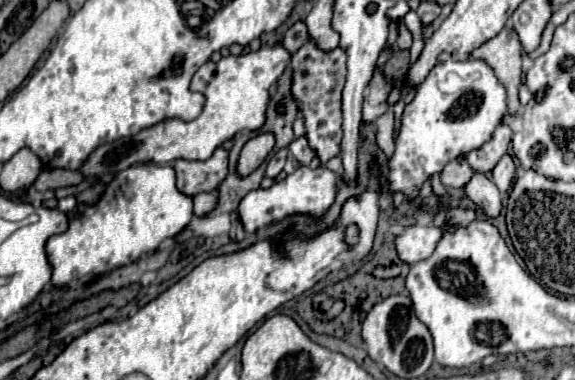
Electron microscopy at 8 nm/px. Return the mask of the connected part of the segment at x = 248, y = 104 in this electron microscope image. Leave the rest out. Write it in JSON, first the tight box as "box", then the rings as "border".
{"box":[80,39,292,179],"border":[[[280,39],[278,45],[266,43],[258,51],[228,55],[222,57],[218,63],[206,61],[194,73],[190,83],[190,91],[200,91],[206,97],[204,109],[196,119],[192,121],[168,119],[154,127],[142,129],[140,133],[136,133],[136,137],[102,145],[88,157],[80,171],[86,175],[86,179],[90,179],[106,173],[118,173],[138,163],[166,165],[176,159],[198,159],[198,161],[208,159],[224,141],[232,139],[242,131],[258,131],[264,125],[266,107],[270,101],[268,89],[284,73],[284,69],[290,63],[290,57],[292,53],[284,49]]]}

